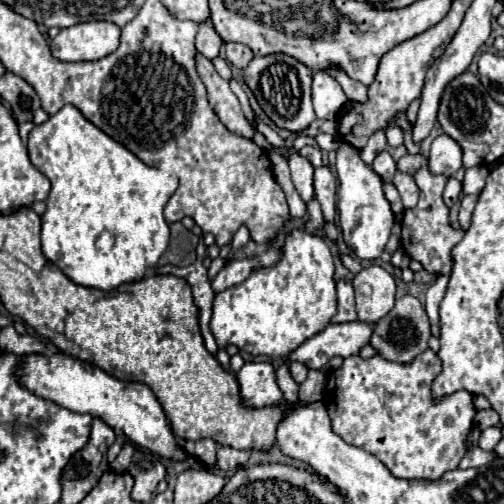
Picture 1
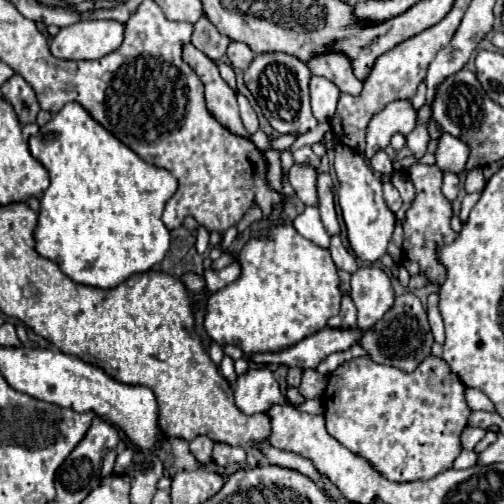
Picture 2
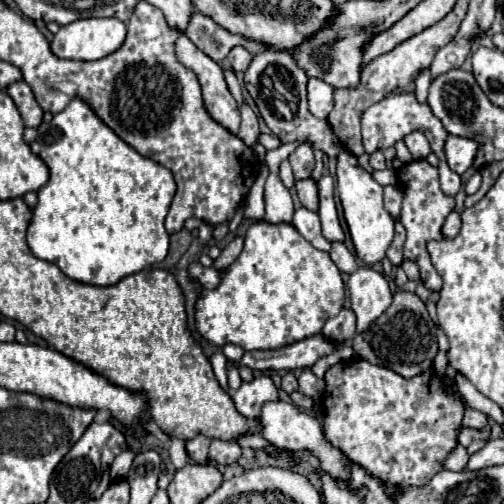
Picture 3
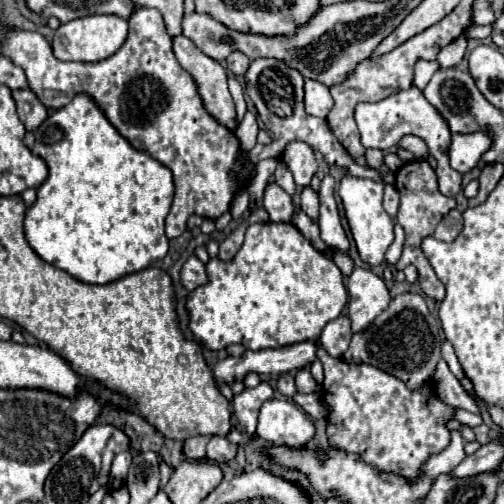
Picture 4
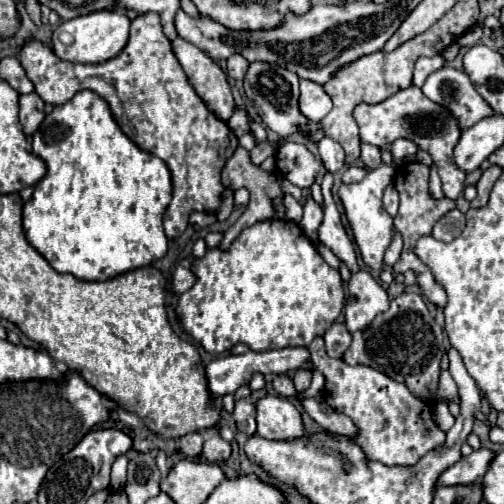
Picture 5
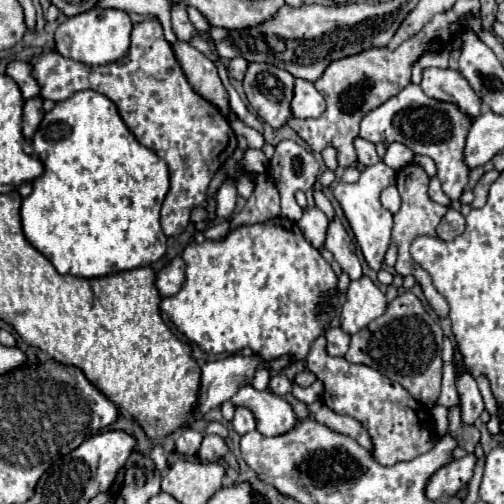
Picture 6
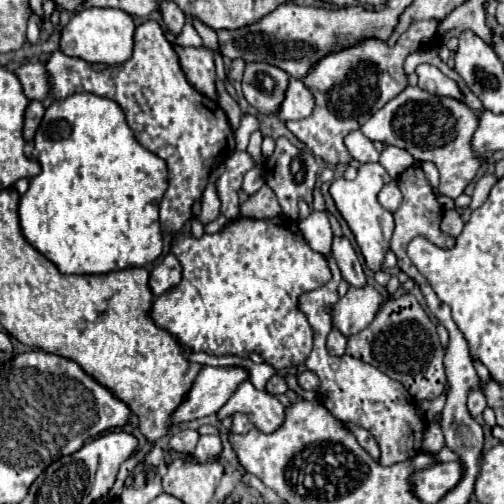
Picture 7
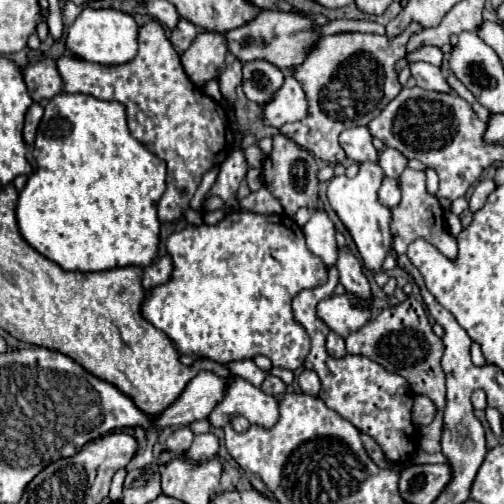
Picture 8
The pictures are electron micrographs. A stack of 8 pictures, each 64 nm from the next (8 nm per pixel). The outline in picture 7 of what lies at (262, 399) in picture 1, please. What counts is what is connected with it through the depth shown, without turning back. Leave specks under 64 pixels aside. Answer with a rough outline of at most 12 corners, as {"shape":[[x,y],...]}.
{"shape":[[238,412],[232,424],[234,434],[246,434],[254,428],[246,414]]}

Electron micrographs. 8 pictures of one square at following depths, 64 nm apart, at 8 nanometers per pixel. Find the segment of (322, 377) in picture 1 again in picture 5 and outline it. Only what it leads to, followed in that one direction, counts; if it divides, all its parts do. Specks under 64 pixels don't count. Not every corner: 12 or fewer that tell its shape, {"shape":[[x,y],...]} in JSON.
{"shape":[[296,370],[293,382],[297,392],[310,386],[312,372]]}

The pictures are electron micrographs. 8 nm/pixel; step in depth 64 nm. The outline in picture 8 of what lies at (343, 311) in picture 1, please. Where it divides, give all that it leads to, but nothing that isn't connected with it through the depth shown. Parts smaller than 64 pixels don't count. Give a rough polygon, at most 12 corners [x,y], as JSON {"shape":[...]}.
{"shape":[[334,332],[326,338],[328,354],[346,356],[344,340]]}

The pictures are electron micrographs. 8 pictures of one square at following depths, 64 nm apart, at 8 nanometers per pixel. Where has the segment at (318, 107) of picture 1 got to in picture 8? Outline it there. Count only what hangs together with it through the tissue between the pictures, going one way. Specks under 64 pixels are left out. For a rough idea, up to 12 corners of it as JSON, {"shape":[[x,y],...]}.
{"shape":[[286,74],[262,104],[266,126],[280,128],[306,116],[306,94]]}

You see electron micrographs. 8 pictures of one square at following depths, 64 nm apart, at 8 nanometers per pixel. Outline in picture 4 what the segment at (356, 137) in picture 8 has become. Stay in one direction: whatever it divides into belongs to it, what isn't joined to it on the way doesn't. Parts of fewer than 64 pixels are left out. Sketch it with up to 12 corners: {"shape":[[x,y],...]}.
{"shape":[[368,148],[366,164],[374,170],[384,168],[382,150]]}

